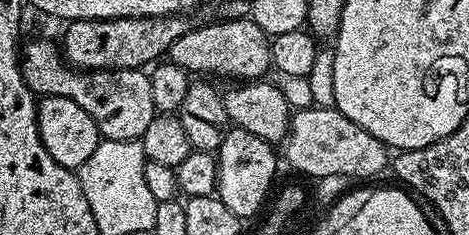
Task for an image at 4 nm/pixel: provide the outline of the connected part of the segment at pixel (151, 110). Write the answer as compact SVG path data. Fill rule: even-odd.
M33 41L23 49L23 72L25 82L34 95L41 97L70 97L91 119L97 121L97 129L104 140L140 141L143 131L147 131L151 119L157 113L155 103L151 99L151 79L145 69L74 69L65 60L58 42Z

